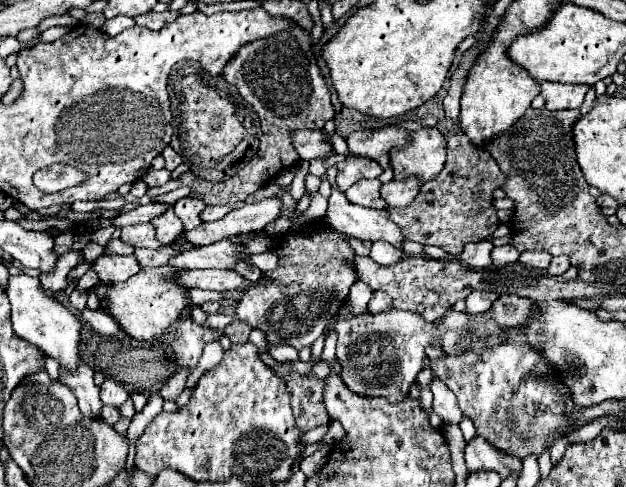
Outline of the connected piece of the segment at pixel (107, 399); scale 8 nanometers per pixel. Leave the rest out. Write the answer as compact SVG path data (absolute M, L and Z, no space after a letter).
M104 380L100 386L100 398L108 406L122 406L128 400L128 392L114 380Z

